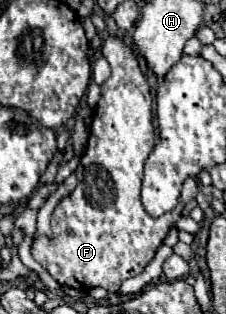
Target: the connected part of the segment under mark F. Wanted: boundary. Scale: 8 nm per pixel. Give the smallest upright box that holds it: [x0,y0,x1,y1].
[32,37,198,293]

